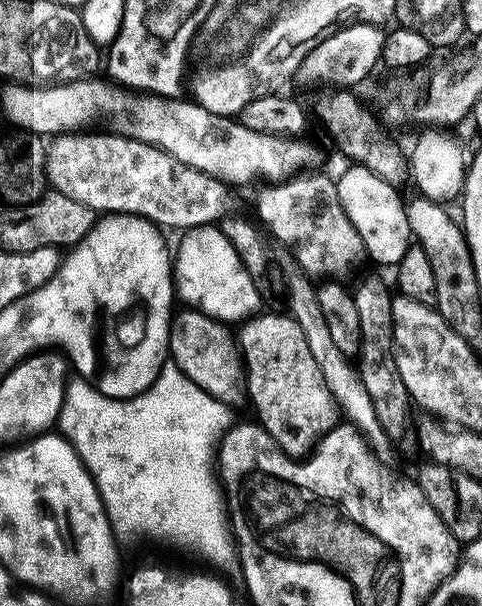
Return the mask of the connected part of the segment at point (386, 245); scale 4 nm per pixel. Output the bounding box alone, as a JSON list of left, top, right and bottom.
[336,164,412,267]

